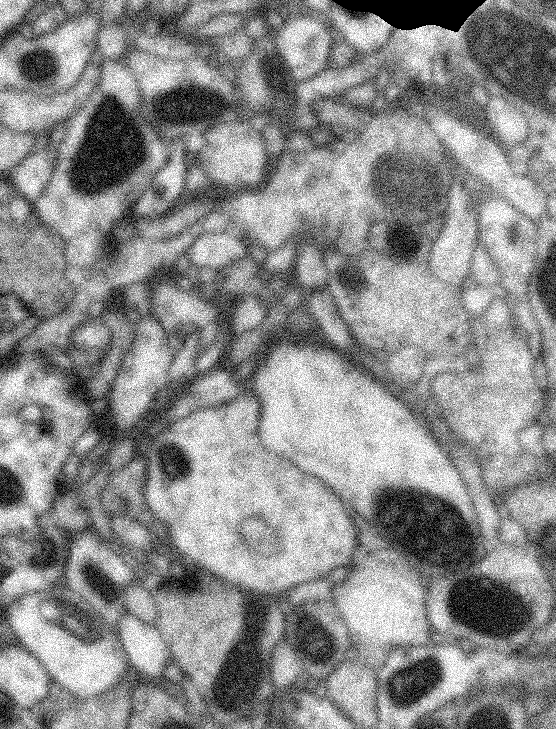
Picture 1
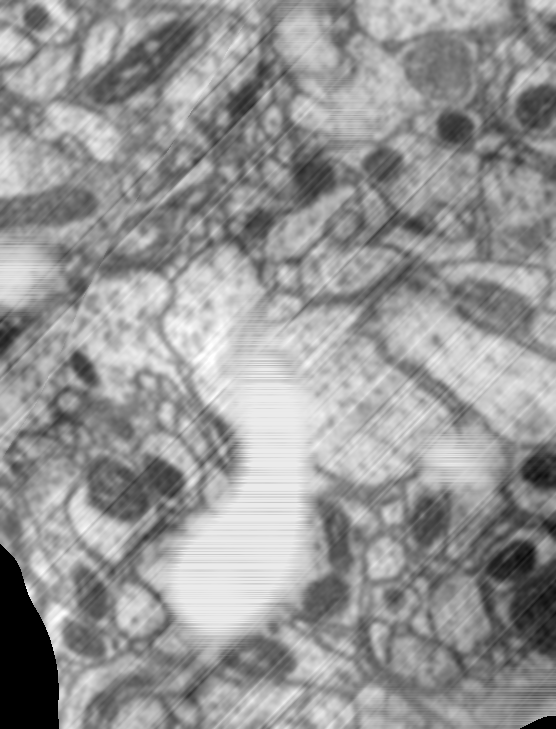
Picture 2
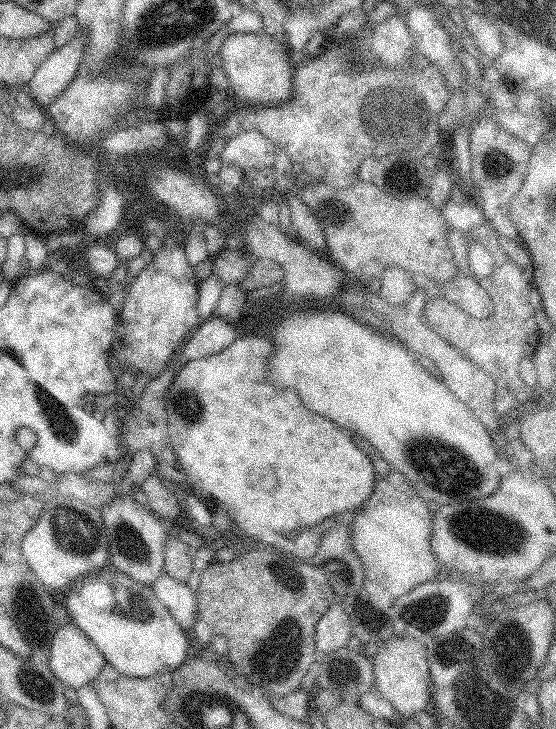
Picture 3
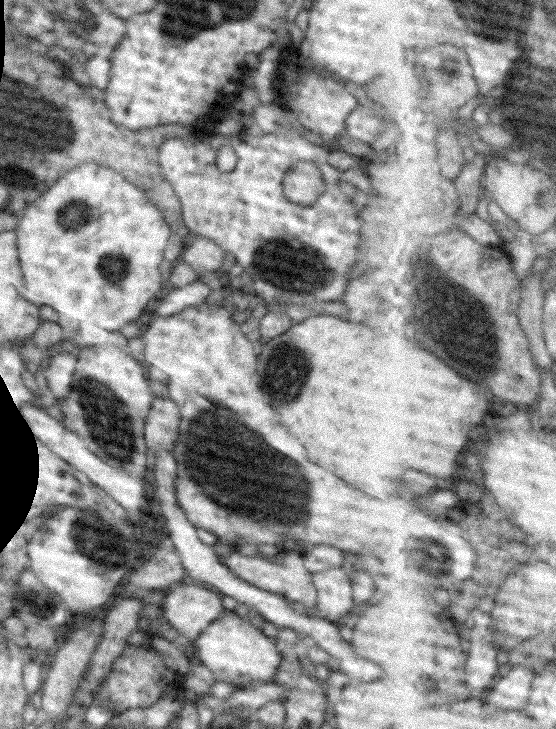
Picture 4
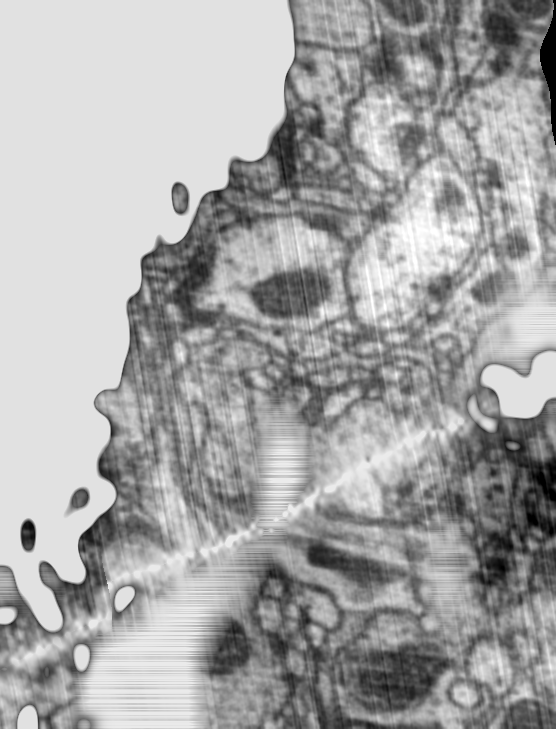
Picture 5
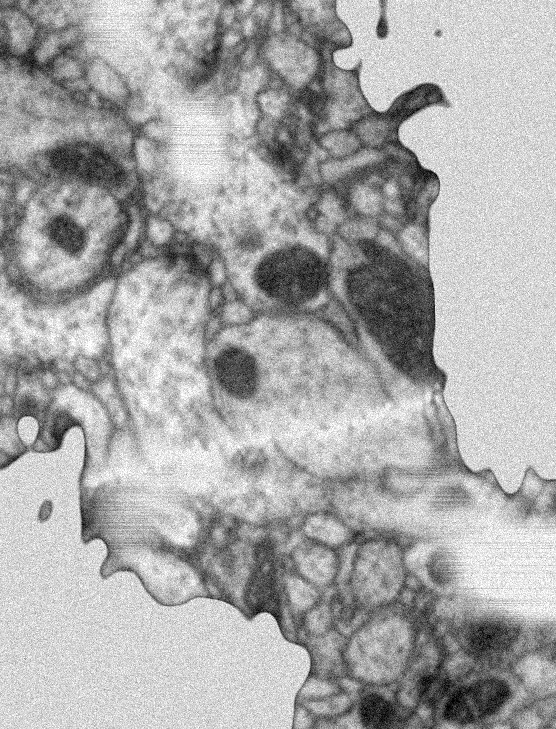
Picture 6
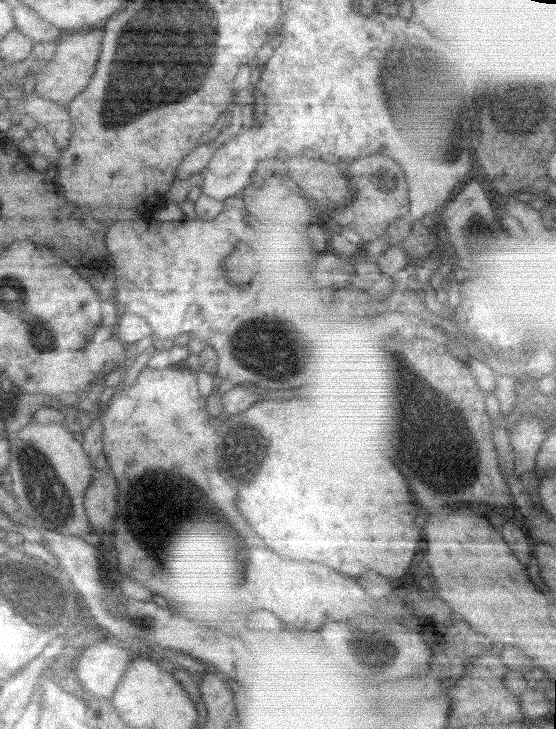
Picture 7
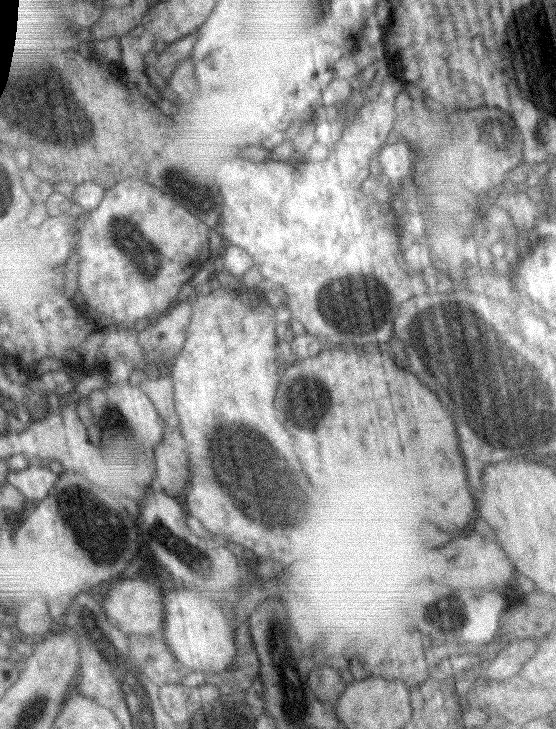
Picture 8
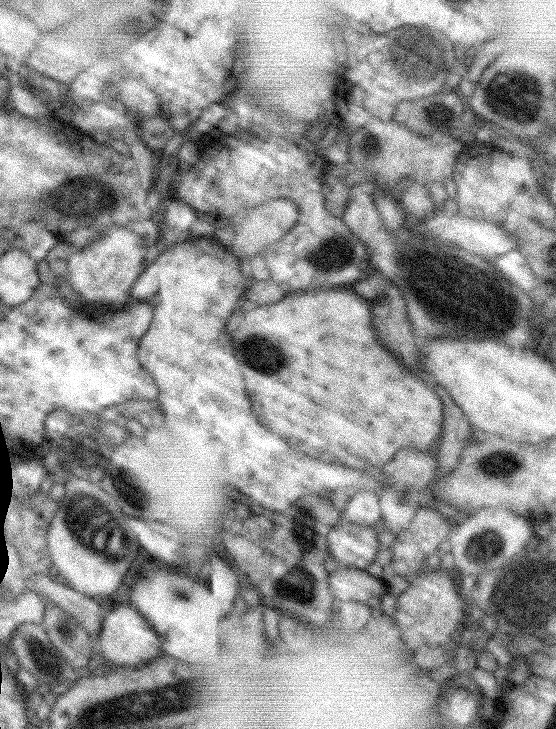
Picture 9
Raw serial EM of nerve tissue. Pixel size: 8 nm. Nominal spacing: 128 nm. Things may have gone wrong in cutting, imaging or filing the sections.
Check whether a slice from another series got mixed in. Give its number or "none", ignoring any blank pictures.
5

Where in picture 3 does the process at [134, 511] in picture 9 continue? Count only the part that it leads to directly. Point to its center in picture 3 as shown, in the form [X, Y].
[137, 536]

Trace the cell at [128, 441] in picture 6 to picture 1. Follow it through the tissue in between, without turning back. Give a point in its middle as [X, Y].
[141, 602]

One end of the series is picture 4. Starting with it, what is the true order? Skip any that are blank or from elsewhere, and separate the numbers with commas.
4, 7, 8, 6, 9, 2, 3, 1

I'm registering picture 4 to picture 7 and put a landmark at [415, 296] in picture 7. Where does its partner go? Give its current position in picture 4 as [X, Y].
[447, 193]

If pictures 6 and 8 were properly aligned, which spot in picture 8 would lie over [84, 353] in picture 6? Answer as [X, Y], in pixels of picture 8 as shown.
[149, 367]

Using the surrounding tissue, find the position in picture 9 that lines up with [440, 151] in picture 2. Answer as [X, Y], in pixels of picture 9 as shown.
[419, 138]

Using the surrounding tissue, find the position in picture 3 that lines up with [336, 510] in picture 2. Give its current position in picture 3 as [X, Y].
[284, 576]

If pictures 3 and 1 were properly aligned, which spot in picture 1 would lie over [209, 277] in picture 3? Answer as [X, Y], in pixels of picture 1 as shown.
[213, 333]

